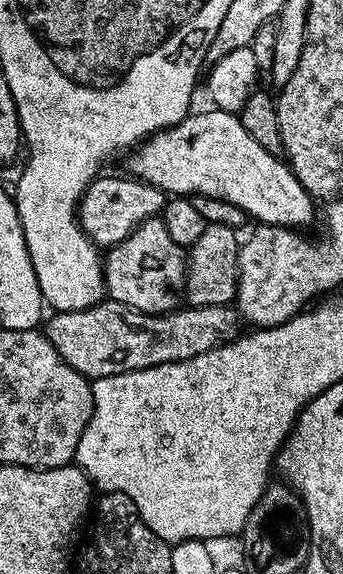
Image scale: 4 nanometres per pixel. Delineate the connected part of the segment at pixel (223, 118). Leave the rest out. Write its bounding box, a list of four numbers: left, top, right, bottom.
[126,108,316,228]

